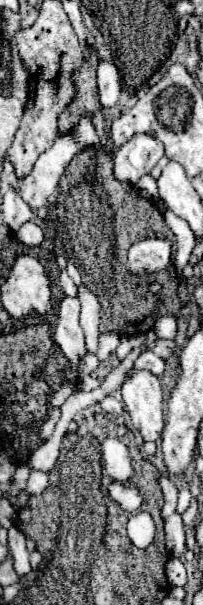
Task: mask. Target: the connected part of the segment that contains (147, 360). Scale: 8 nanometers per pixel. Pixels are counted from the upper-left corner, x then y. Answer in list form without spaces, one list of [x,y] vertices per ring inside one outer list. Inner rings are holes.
[[[145,351],[145,353],[135,361],[135,367],[133,367],[133,371],[131,371],[131,373],[135,373],[135,369],[139,369],[139,367],[143,367],[143,369],[147,369],[147,371],[155,373],[157,377],[163,377],[163,373],[165,373],[163,359],[161,359],[161,357],[157,357],[153,351]]]

